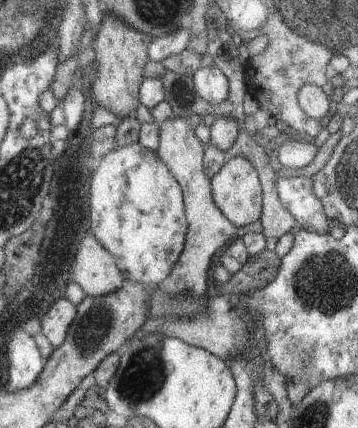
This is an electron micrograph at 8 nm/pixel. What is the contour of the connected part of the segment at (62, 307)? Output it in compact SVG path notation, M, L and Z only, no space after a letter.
M58 298L40 316L40 332L48 339L53 349L64 340L69 323L73 321L76 307L67 298Z

